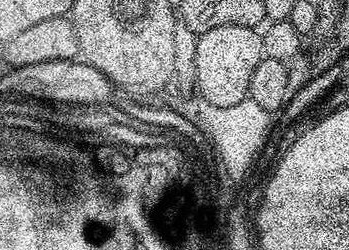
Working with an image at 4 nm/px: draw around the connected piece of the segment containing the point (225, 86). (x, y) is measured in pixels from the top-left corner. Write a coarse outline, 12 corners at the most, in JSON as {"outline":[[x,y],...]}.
{"outline":[[258,28],[201,33],[196,92],[212,106],[249,97]]}

